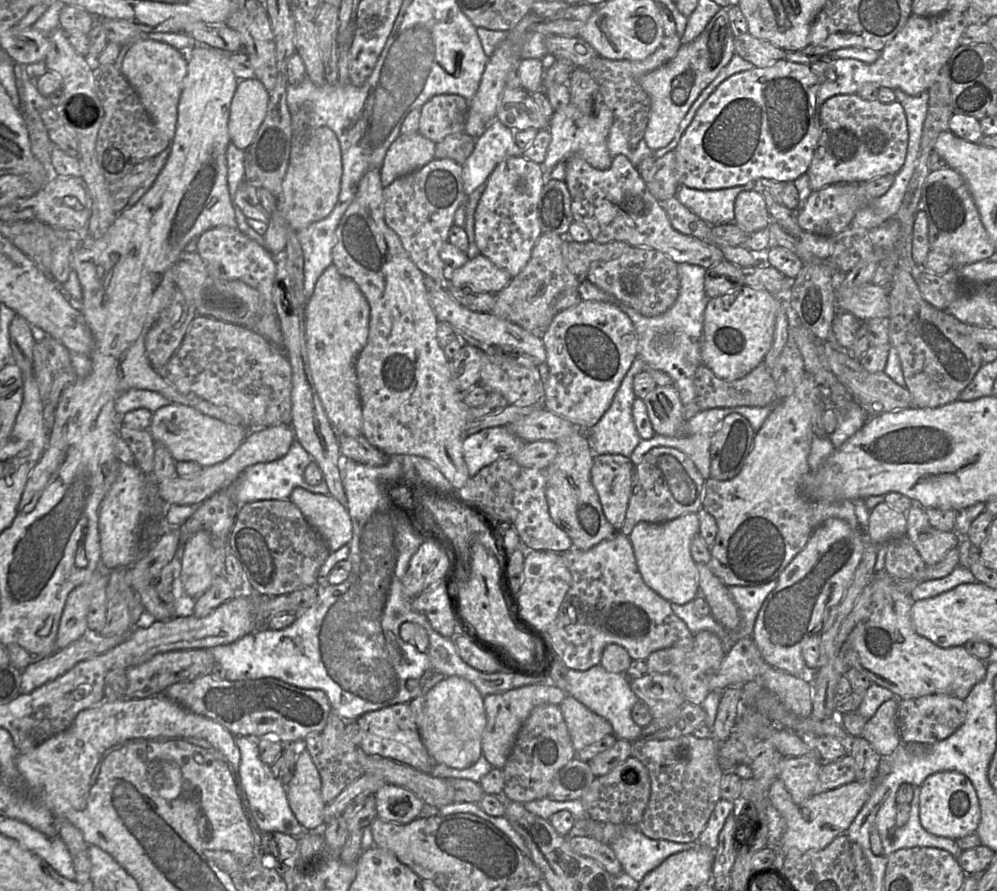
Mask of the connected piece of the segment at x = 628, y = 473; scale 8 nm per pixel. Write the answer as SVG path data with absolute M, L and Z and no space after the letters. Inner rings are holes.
M617 454L595 455L590 471L603 513L619 531L623 525L632 493L635 465L628 457Z

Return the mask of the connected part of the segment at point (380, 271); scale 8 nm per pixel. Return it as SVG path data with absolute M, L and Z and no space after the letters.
M370 169L362 176L355 198L338 224L332 249L332 263L342 276L357 284L370 308L367 343L356 358L362 435L389 456L418 455L429 459L453 489L459 491L470 479L462 452L470 408L463 401L464 393L454 385L450 361L438 342L439 320L428 298L426 278L409 257L397 234L385 222L383 190L380 169Z

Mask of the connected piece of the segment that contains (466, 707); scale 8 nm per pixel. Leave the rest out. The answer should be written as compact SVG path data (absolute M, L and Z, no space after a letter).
M448 676L428 691L419 734L435 764L465 769L478 761L486 727L483 699L473 683L459 676Z

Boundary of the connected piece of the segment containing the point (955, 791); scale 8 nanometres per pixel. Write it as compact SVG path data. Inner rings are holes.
M956 771L928 776L921 785L919 817L922 827L935 836L959 839L975 833L980 822L980 804L969 778Z

